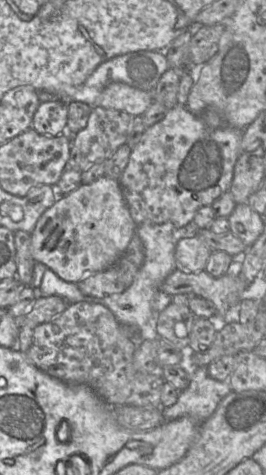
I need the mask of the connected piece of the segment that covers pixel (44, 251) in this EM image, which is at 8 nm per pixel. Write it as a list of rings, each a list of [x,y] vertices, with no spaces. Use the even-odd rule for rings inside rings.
[[[101,177],[91,184],[82,184],[69,194],[58,196],[36,223],[31,234],[31,254],[35,262],[44,264],[60,279],[78,283],[85,276],[102,272],[115,265],[126,251],[136,232],[137,224],[131,217],[119,181]]]

